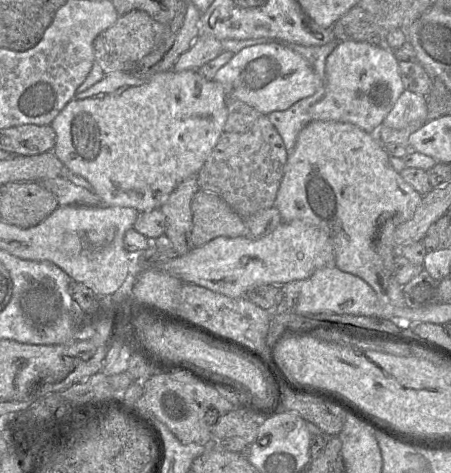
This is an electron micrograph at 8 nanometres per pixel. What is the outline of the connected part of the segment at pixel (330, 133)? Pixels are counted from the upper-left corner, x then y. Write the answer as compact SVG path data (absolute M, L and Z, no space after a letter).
M313 121L298 134L295 146L289 151L284 174L276 196L275 206L284 222L304 222L323 229L330 237L335 253L336 266L366 281L382 302L396 307L405 307L403 286L385 266L376 250L377 232L386 220L392 220L396 228L414 215L423 195L408 184L395 171L389 154L371 135L351 123Z

